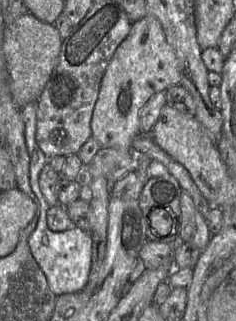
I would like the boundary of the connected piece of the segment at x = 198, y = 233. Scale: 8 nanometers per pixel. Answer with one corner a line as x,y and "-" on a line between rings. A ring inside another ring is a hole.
182,189
180,200
180,219
178,237
198,248
200,251
206,248
211,239
207,227
207,221
197,210
190,195

